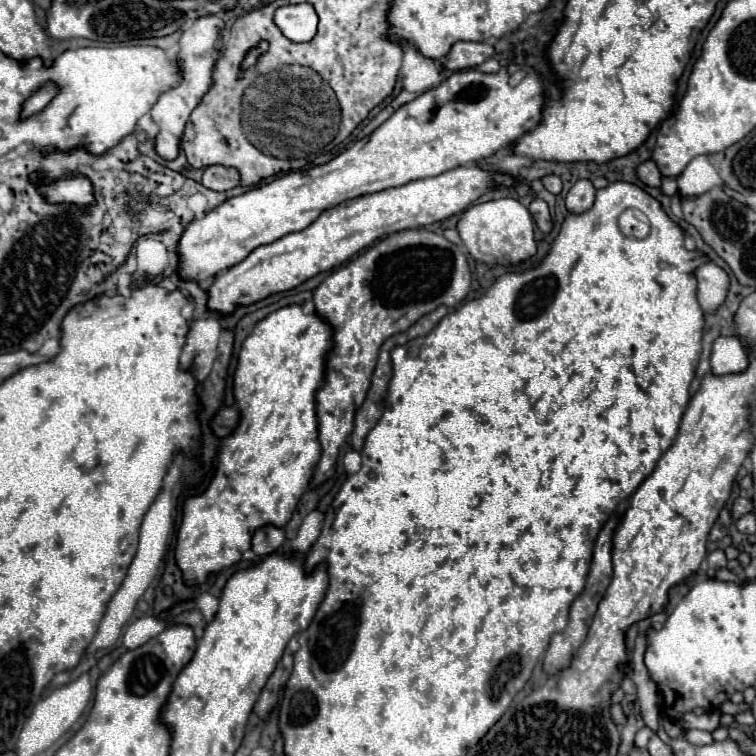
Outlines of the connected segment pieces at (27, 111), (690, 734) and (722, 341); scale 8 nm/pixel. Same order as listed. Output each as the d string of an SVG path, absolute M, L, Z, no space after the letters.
M47 81L43 87L39 87L39 91L35 91L35 93L23 103L21 119L29 119L31 115L41 113L41 111L51 103L51 99L57 95L57 91L59 91L59 87L57 87L53 81Z
M685 731L685 739L693 745L711 745L711 743L715 743L715 739L709 731Z
M719 335L713 341L709 363L713 375L733 375L733 373L747 371L749 357L739 337Z

